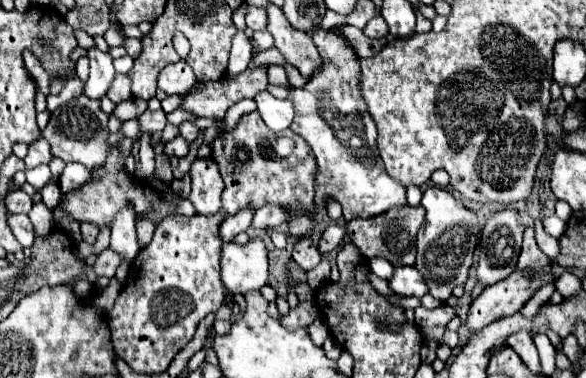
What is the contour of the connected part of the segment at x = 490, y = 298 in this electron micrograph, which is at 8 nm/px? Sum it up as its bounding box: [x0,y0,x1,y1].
[466,271,554,331]

